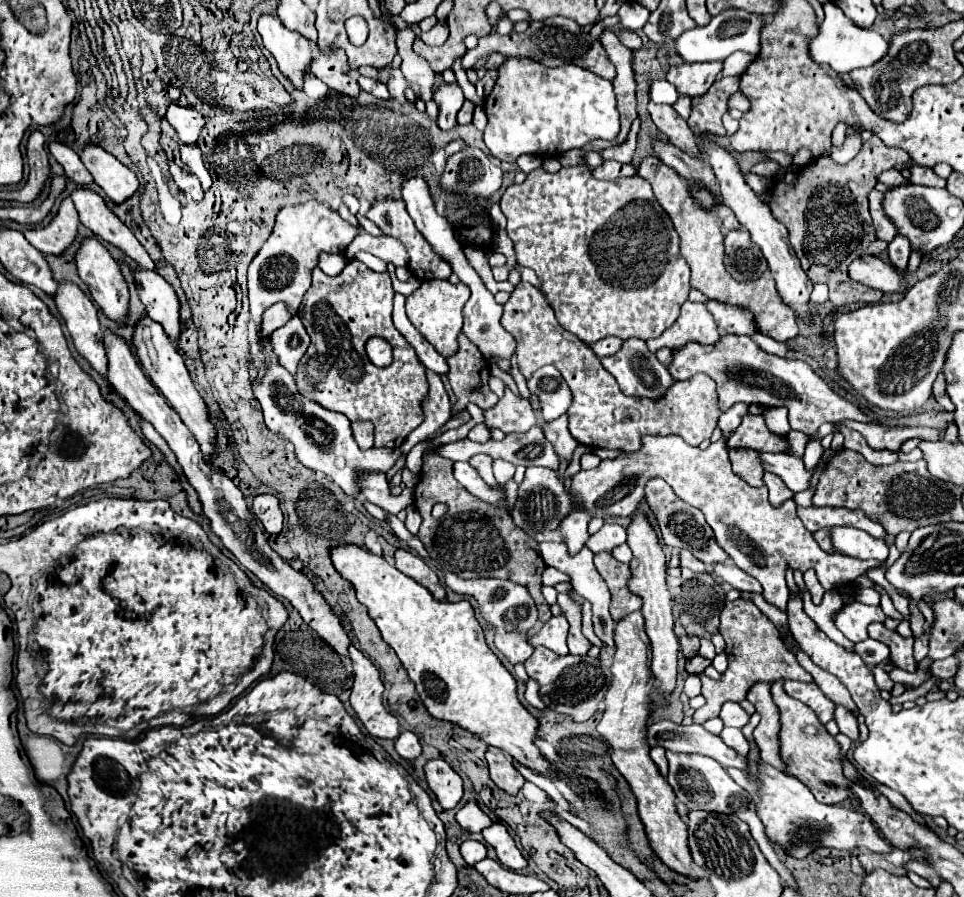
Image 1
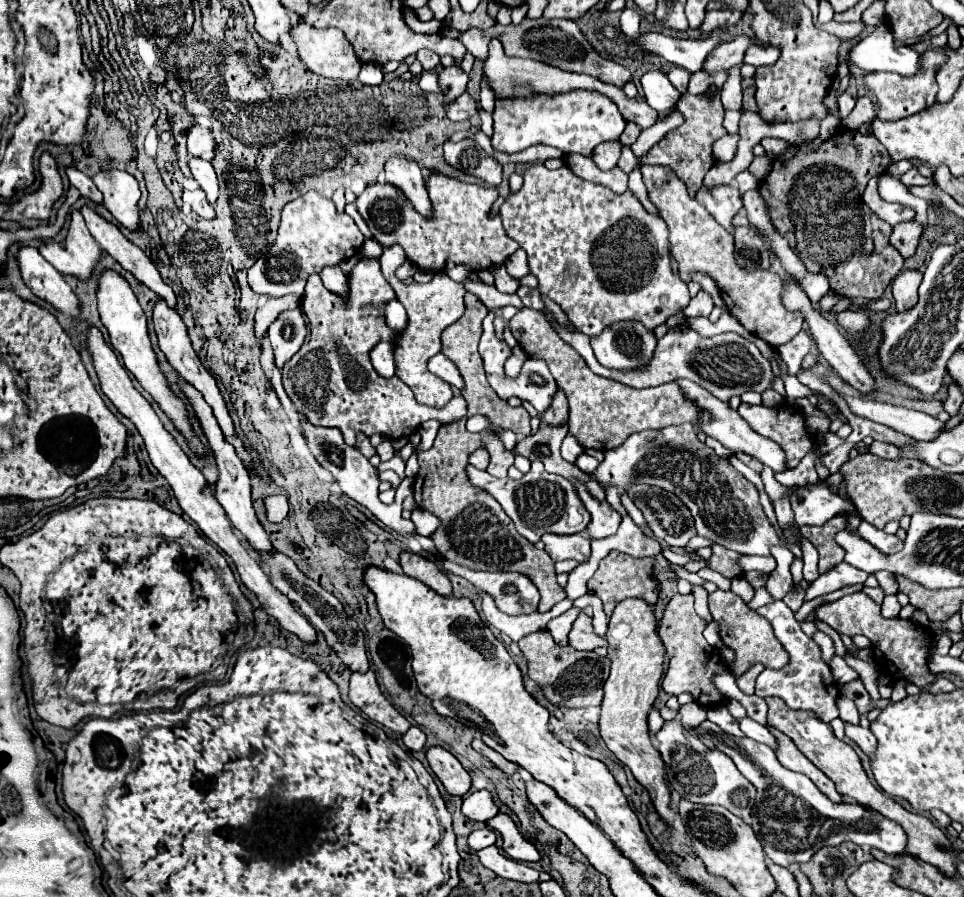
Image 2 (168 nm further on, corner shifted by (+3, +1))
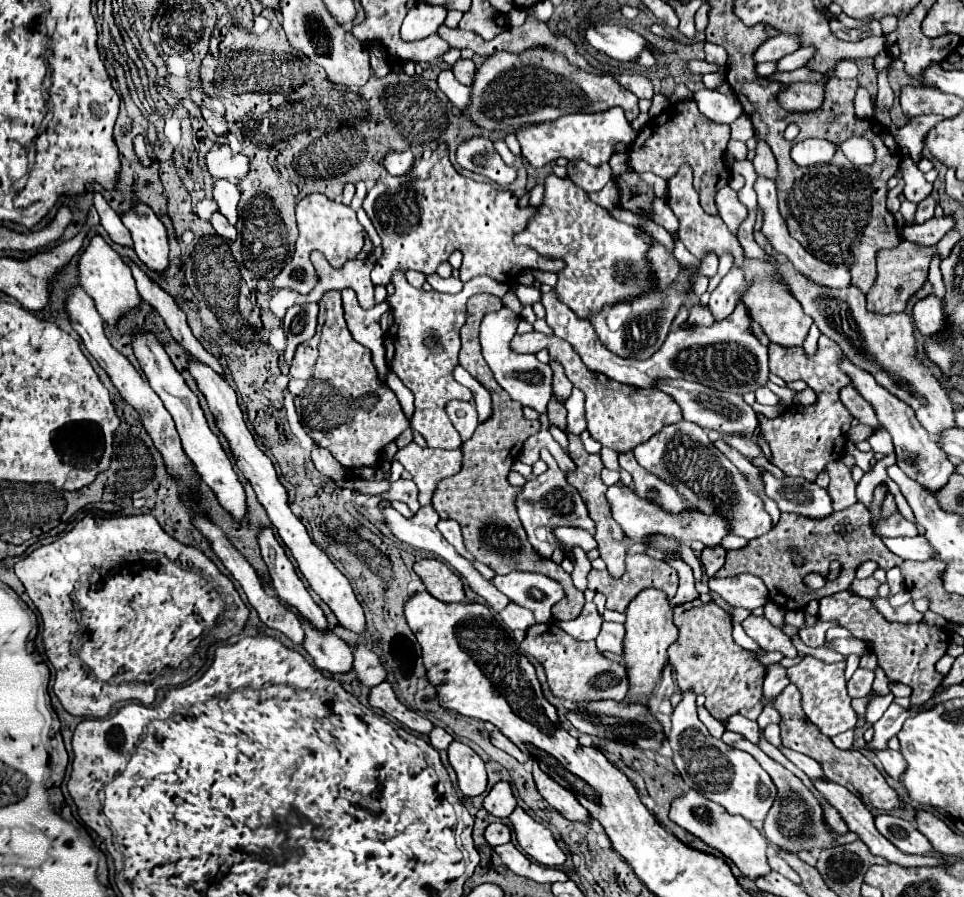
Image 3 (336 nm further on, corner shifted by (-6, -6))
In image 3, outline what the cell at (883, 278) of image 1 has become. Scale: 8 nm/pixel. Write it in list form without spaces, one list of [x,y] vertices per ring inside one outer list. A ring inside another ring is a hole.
[[[931,293],[923,299],[919,299],[915,305],[913,305],[913,321],[915,321],[915,327],[923,333],[923,335],[935,335],[937,331],[941,331],[945,327],[945,321],[943,321],[943,309],[941,309],[941,299]]]

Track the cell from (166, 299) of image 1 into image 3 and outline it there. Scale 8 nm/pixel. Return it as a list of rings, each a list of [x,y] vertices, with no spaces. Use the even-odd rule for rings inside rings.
[[[187,353],[187,357],[189,357],[189,367],[191,367],[191,377],[195,379],[199,391],[205,395],[207,405],[209,405],[209,411],[213,413],[219,431],[227,437],[235,465],[239,467],[239,471],[253,485],[253,491],[255,491],[259,503],[267,509],[267,515],[269,515],[273,527],[277,529],[279,537],[283,539],[283,543],[293,553],[293,557],[295,557],[295,561],[299,565],[299,571],[307,579],[309,587],[331,607],[331,611],[335,613],[335,617],[339,619],[341,625],[345,625],[347,629],[351,629],[351,631],[355,631],[355,633],[361,635],[365,631],[365,617],[363,617],[363,609],[361,609],[359,601],[355,599],[355,593],[353,593],[347,577],[341,571],[337,571],[337,567],[329,561],[329,557],[317,545],[313,545],[313,541],[307,535],[307,529],[303,527],[303,523],[291,513],[291,509],[287,505],[287,491],[281,485],[281,481],[277,479],[277,473],[275,473],[275,467],[273,467],[271,459],[257,447],[251,431],[247,429],[247,425],[243,421],[243,413],[241,413],[241,409],[237,405],[235,391],[211,367],[205,367],[205,363],[197,363],[189,353]]]

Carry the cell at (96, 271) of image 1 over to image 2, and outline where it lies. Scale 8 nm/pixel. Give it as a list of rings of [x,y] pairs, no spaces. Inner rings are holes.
[[[106,270],[102,276],[100,276],[100,286],[98,286],[98,312],[100,312],[100,318],[102,318],[102,324],[106,326],[108,334],[110,334],[110,340],[112,340],[112,346],[114,350],[118,350],[124,358],[124,366],[128,372],[132,372],[136,376],[136,380],[140,382],[140,386],[158,402],[158,406],[164,410],[164,414],[172,420],[172,424],[176,426],[176,430],[186,438],[190,450],[198,456],[198,458],[204,458],[208,454],[206,446],[200,442],[200,438],[196,436],[196,432],[192,430],[192,418],[188,414],[188,408],[186,408],[186,402],[176,394],[172,392],[170,388],[170,382],[168,378],[164,376],[164,372],[160,370],[160,364],[158,364],[158,358],[156,358],[156,352],[152,350],[152,344],[150,344],[150,336],[148,336],[148,322],[146,322],[146,314],[144,310],[140,308],[132,288],[128,286],[126,280],[120,278],[120,274],[112,272],[112,270]]]

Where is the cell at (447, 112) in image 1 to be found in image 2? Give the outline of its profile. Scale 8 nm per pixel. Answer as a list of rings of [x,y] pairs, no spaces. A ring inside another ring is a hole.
[[[460,66],[442,68],[438,76],[440,76],[440,86],[444,90],[444,102],[456,100],[460,94],[464,94],[466,82],[468,82],[468,74]]]

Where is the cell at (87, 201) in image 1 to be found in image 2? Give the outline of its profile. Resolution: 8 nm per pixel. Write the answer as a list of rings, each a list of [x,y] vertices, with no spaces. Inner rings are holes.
[[[88,206],[82,208],[82,216],[86,220],[90,234],[100,244],[102,250],[106,254],[110,254],[124,270],[128,270],[140,284],[144,284],[152,292],[156,292],[168,304],[168,308],[176,310],[176,296],[174,296],[172,288],[168,284],[164,284],[164,280],[160,278],[152,260],[138,246],[128,242],[114,224],[106,222],[102,216],[98,216]]]

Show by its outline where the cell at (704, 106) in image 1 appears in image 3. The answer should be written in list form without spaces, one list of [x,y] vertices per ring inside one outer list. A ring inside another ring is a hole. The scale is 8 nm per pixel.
[[[689,99],[671,105],[669,115],[667,111],[663,113],[663,123],[661,117],[655,117],[643,127],[637,141],[629,145],[629,165],[631,169],[635,169],[635,173],[651,171],[657,177],[663,177],[667,181],[677,173],[677,169],[683,163],[689,163],[693,169],[693,187],[699,193],[701,207],[707,213],[715,215],[717,211],[715,211],[713,197],[723,185],[729,183],[729,173],[723,163],[727,141],[729,141],[729,125],[719,125],[709,121],[699,113],[697,103]]]

